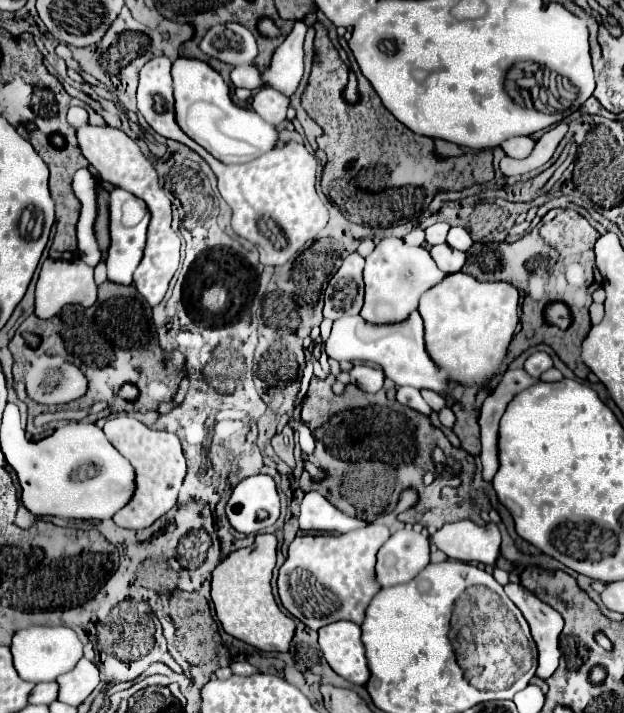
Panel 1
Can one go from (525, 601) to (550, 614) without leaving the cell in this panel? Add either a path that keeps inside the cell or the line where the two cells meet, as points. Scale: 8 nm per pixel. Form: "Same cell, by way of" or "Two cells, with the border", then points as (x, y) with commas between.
Same cell, by way of (544, 620)

